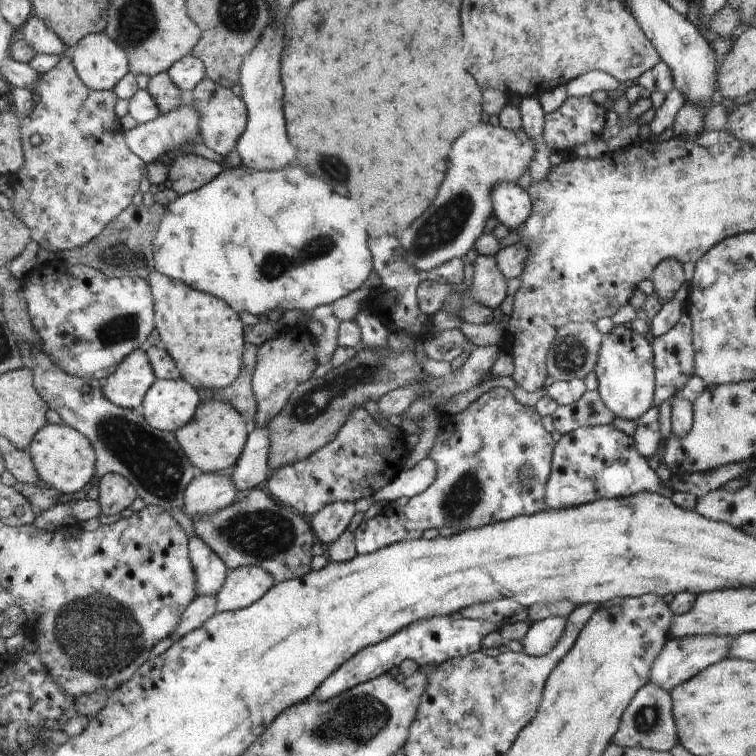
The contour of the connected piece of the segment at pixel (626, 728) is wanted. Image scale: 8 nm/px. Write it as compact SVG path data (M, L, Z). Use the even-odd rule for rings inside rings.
M649 682L635 695L631 705L623 715L622 724L614 737L618 746L626 748L646 748L652 751L670 751L679 744L678 728L674 716L674 704L670 692L662 686Z

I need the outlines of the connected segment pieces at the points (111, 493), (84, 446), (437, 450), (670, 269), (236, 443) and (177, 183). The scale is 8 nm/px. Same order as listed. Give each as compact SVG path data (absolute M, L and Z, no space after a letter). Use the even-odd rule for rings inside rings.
M106 474L102 478L101 497L99 498L105 516L120 515L136 500L135 486L120 474Z
M65 423L46 426L37 436L30 448L32 459L38 468L38 473L50 487L60 490L63 494L73 494L90 486L97 475L98 456L90 439Z
M493 388L458 414L441 413L439 421L438 438L428 452L428 458L432 458L438 466L436 480L422 494L411 497L406 506L398 506L395 501L385 502L381 506L380 514L372 520L363 521L353 532L357 555L376 553L402 541L418 540L428 528L440 530L446 527L451 528L454 533L462 533L549 510L544 502L544 490L547 490L547 481L551 477L555 442L542 426L542 418L536 414L534 408L516 402L511 392L505 388ZM524 472L532 472L532 478L528 480L529 486L520 482L520 474Z
M664 260L656 266L650 280L654 286L654 293L662 303L672 300L684 285L684 272L676 260Z
M211 398L209 402L199 406L193 421L174 434L179 446L183 448L184 454L187 454L188 460L197 472L218 473L220 470L222 472L234 467L236 460L241 458L240 454L243 454L244 446L247 445L248 430L244 417L234 407Z
M180 154L171 164L167 175L167 186L179 196L189 194L203 189L208 182L214 181L221 173L223 167L218 162L193 154Z

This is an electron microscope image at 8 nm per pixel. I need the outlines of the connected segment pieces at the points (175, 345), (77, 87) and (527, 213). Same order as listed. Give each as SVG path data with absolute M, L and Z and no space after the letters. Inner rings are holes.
M155 269L148 278L155 296L155 330L173 359L181 379L204 393L232 385L242 370L242 322L236 311L216 296L194 290L184 282L172 280Z
M63 56L56 68L38 78L33 91L40 96L40 101L30 115L21 118L27 162L17 174L19 185L12 210L27 223L40 247L54 253L84 248L132 204L132 196L146 174L146 164L134 152L126 150L124 134L114 112L117 95L88 87L79 76L73 58Z
M514 182L499 184L492 191L492 202L495 203L493 216L510 231L522 226L531 217L531 196Z

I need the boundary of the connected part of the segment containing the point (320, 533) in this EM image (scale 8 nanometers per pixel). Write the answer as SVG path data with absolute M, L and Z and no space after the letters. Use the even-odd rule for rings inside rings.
M332 502L312 516L312 530L326 549L348 529L356 514L355 502Z

